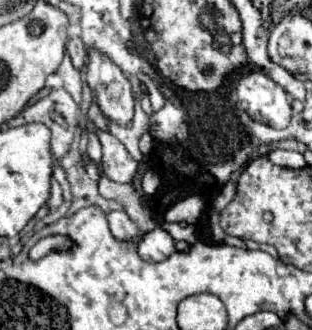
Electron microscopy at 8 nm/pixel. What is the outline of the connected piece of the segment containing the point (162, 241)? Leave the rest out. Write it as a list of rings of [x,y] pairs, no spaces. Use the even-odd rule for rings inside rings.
[[[155,228],[147,232],[147,236],[137,246],[137,250],[139,256],[143,256],[143,260],[147,262],[161,262],[175,252],[175,240],[161,228]]]

